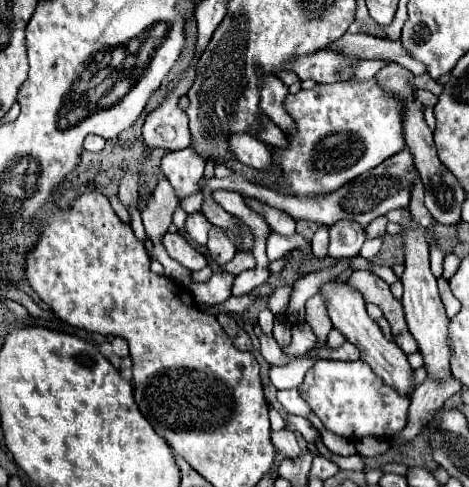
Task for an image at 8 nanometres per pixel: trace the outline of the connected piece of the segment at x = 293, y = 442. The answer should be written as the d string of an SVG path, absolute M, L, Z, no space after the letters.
M287 427L283 431L273 431L271 441L273 441L275 449L279 453L283 453L285 457L289 457L289 459L297 459L301 455L301 449L297 445L297 439L295 439L293 431L289 431Z

